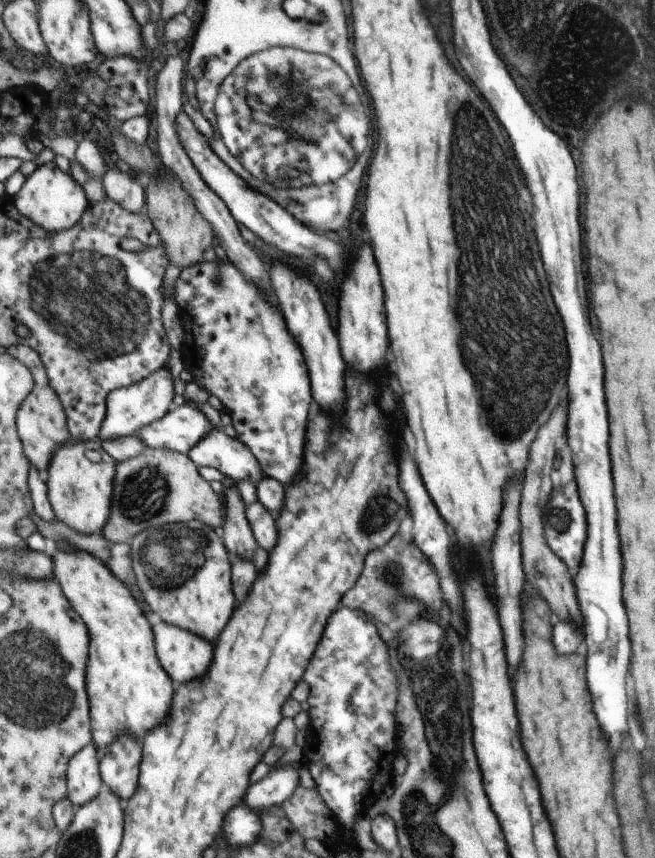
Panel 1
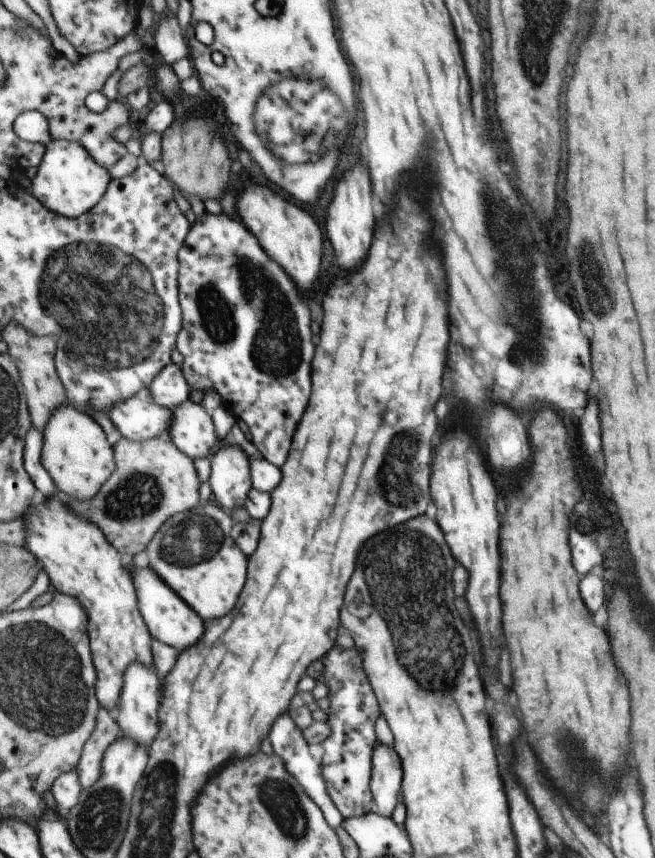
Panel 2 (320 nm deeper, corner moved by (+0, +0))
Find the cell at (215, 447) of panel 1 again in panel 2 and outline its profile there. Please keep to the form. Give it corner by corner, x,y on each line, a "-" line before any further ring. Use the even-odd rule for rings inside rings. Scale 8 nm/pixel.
189,400
185,406
173,410
175,421
168,430
177,448
193,460
199,457
213,457
220,448
216,423
212,413
200,403

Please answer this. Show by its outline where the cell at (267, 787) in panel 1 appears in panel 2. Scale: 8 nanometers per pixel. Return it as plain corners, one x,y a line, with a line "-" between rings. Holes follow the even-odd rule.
283,714
281,718
277,718
277,726
273,726
273,734
271,734
271,740
273,740
273,746
275,746
275,752
287,762
287,768
289,772
303,785
303,788
307,791
307,794
317,803
319,808
322,808
327,815
329,824
339,830
344,828
345,816
340,812
339,808
335,804
335,801
331,798
327,788
327,781
324,775
324,766
315,762
313,754
311,754
311,748
309,748
310,742
305,738
303,730
295,724
295,720
289,716
289,714

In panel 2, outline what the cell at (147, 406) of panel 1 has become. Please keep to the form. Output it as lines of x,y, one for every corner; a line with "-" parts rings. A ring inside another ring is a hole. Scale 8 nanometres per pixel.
174,363
157,375
149,388
152,400
172,411
190,400
192,390
182,366

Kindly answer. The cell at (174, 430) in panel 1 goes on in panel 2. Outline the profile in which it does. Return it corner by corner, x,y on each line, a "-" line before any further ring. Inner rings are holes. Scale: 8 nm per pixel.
132,396
119,401
112,408
109,416
115,426
122,432
123,437
139,442
167,433
173,426
172,422
175,421
175,414
171,409
161,406
155,401
144,402
139,396

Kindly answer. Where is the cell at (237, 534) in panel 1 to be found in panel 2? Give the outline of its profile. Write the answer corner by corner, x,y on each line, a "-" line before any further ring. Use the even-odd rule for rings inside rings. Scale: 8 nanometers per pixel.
237,445
220,446
212,457
211,490
223,508
245,508
247,497
254,488
251,459

